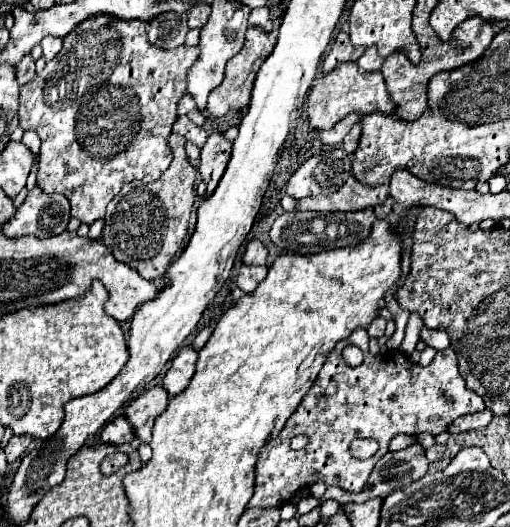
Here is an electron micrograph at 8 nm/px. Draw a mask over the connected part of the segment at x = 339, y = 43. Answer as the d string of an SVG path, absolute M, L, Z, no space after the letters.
M338 33L336 39L334 39L334 45L330 49L330 53L324 57L322 61L322 71L324 73L330 73L336 65L344 63L344 61L358 61L360 55L364 53L364 47L354 47L348 39L346 33Z

